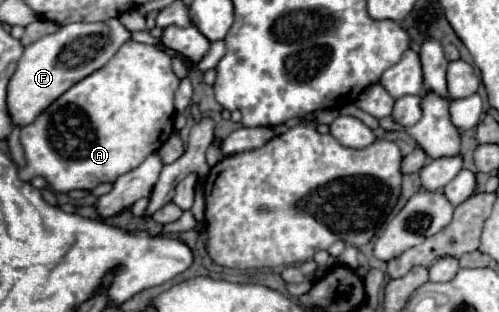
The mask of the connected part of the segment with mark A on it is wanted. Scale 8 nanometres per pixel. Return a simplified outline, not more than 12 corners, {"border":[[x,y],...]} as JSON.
{"border":[[128,41],[20,129],[22,175],[94,189],[174,131],[172,59]]}

